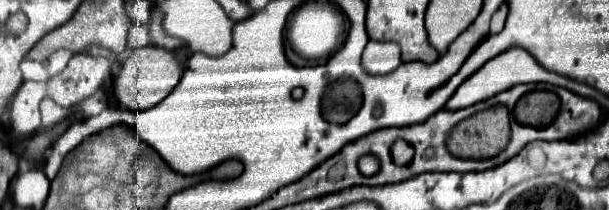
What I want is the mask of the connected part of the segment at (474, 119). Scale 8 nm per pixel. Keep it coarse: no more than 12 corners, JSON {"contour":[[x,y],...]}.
{"contour":[[498,104],[458,122],[446,138],[456,158],[484,160],[508,142]]}

